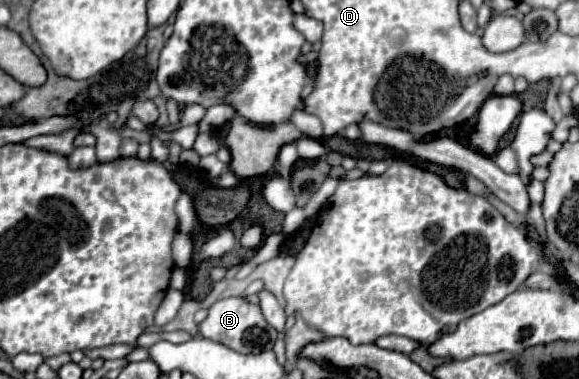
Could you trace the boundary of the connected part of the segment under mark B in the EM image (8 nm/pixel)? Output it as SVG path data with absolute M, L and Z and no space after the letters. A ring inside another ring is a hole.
M224 298L214 302L212 308L208 310L208 318L200 324L200 336L226 344L228 348L242 354L258 354L264 350L272 350L278 332L272 326L268 326L260 306L254 306L244 298Z

